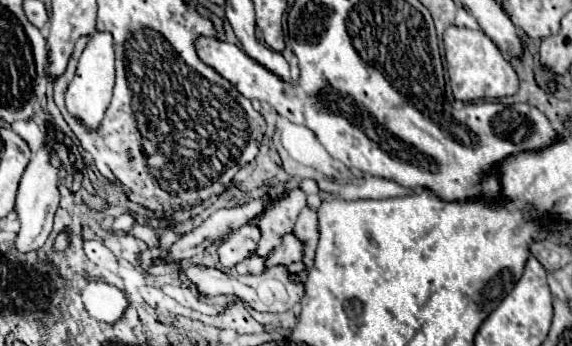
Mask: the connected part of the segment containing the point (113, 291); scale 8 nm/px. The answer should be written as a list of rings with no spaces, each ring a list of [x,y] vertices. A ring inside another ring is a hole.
[[[89,281],[81,289],[81,301],[89,317],[107,323],[115,323],[117,319],[121,319],[123,311],[127,309],[125,293],[101,281]]]

